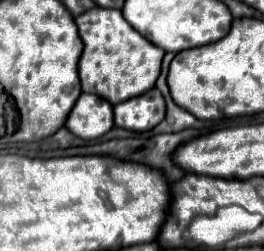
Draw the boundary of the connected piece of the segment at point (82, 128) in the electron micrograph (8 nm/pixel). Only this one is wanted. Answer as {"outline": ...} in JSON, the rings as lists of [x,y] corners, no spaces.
{"outline":[[[82,94],[66,120],[66,128],[84,140],[100,138],[112,126],[114,126],[112,104],[108,104],[108,100],[96,94]]]}

